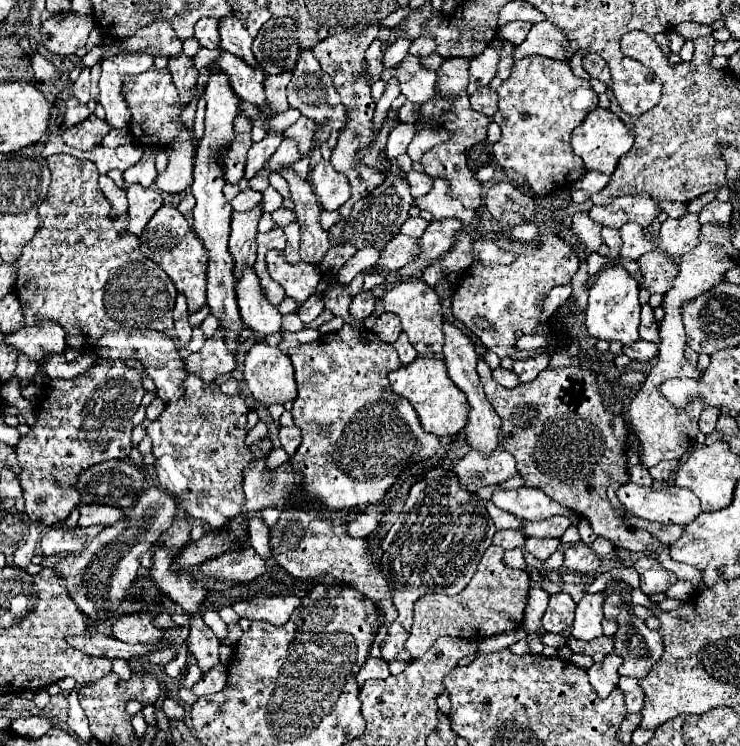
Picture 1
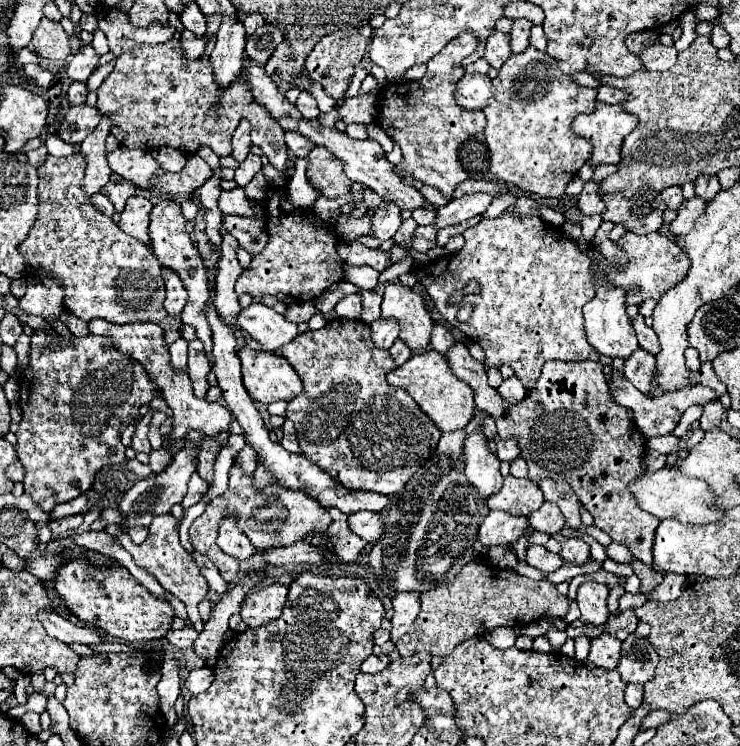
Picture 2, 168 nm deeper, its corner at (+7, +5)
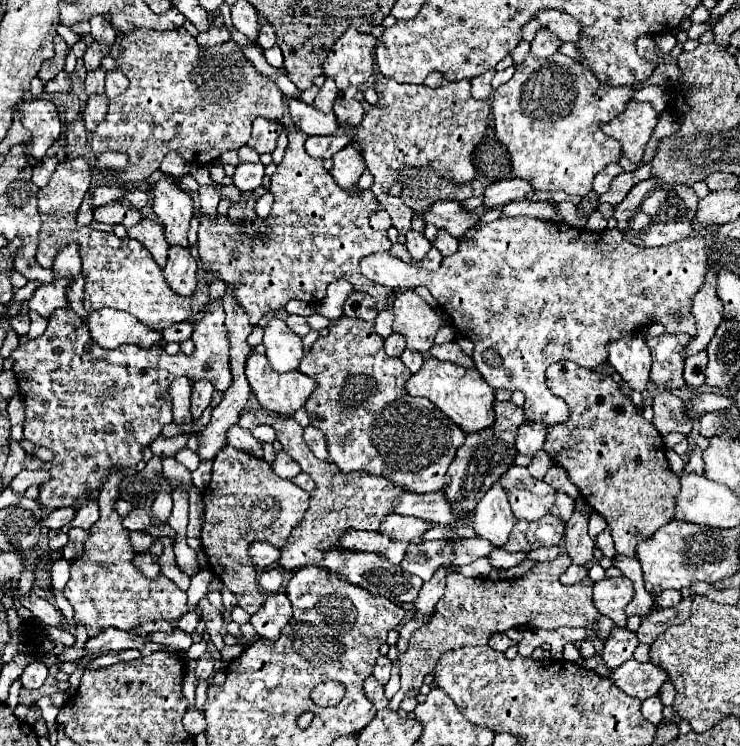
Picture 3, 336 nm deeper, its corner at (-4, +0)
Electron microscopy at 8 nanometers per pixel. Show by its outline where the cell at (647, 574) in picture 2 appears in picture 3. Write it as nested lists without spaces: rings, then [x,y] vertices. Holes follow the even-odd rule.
[[[663,591],[663,595],[659,595],[657,605],[659,607],[675,607],[681,601],[681,593],[679,591]]]

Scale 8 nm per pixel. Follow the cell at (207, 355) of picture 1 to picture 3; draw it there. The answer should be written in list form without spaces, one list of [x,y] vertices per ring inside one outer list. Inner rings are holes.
[[[205,379],[193,383],[193,395],[191,395],[191,415],[193,415],[193,419],[199,419],[203,415],[203,411],[211,403],[211,395],[213,395],[211,383],[207,383]]]

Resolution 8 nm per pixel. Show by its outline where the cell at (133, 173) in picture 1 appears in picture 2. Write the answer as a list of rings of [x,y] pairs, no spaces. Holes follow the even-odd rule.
[[[122,180],[122,182],[110,182],[108,186],[104,186],[102,194],[110,198],[110,202],[114,204],[116,212],[122,212],[126,206],[126,200],[136,192],[136,184]]]

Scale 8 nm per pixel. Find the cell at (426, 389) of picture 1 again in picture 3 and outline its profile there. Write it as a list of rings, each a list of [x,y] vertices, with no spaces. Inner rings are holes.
[[[427,359],[423,363],[423,367],[415,375],[411,375],[405,389],[413,397],[427,397],[451,421],[455,421],[465,433],[475,433],[475,431],[487,429],[495,423],[495,411],[493,411],[495,389],[481,377],[481,373],[475,367],[465,369],[455,363]]]

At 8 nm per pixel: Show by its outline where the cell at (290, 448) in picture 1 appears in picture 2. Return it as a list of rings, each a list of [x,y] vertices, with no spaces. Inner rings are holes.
[[[286,420],[284,426],[282,426],[282,430],[284,430],[284,436],[282,436],[280,444],[282,444],[286,450],[290,450],[290,452],[300,452],[298,442],[296,442],[296,430],[294,430],[294,424],[292,424],[290,420]]]

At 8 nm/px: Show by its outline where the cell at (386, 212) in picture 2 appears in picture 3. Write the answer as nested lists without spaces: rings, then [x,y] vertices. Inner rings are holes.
[[[379,77],[375,81],[375,91],[379,101],[363,115],[357,137],[363,147],[365,165],[373,175],[371,191],[377,203],[391,215],[393,227],[399,233],[407,233],[411,229],[413,211],[399,197],[389,194],[395,175],[407,165],[427,165],[455,183],[473,181],[477,175],[472,160],[473,149],[485,137],[489,125],[489,103],[471,97],[467,79],[443,81],[441,87],[429,89],[425,85],[399,85],[393,79]]]

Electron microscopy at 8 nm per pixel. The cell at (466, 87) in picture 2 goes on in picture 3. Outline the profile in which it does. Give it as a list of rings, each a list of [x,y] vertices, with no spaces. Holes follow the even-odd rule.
[[[489,69],[489,71],[485,71],[483,75],[471,79],[471,93],[473,93],[475,99],[489,99],[489,95],[491,95],[491,91],[493,91],[493,89],[491,89],[491,79],[493,79],[493,75],[495,75],[495,69]]]

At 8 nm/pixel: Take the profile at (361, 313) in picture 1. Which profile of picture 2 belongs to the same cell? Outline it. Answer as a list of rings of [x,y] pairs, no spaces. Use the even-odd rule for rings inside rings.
[[[352,294],[352,296],[342,298],[334,308],[338,318],[346,318],[346,320],[360,320],[360,310],[362,310],[360,294]]]

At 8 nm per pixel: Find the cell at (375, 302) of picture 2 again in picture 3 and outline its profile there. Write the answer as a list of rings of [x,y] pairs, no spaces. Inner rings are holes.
[[[287,127],[285,133],[289,145],[271,177],[269,191],[275,201],[267,219],[233,223],[227,215],[217,213],[209,217],[203,211],[195,213],[201,219],[197,249],[205,281],[221,279],[233,291],[253,327],[267,311],[283,309],[291,299],[301,299],[309,305],[319,303],[327,287],[337,279],[349,281],[355,291],[369,293],[377,303],[377,311],[387,309],[393,289],[371,283],[359,271],[363,257],[391,249],[387,231],[373,231],[369,225],[369,217],[379,211],[375,195],[371,191],[357,191],[353,195],[339,187],[329,171],[325,171],[323,159],[305,153],[303,145],[309,135],[303,135],[297,127]]]

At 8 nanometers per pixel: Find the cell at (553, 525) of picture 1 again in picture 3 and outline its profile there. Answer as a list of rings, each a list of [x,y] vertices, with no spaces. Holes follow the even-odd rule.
[[[561,489],[555,493],[557,497],[555,497],[555,503],[553,503],[553,507],[551,507],[551,515],[557,515],[557,517],[561,517],[563,521],[567,521],[569,517],[571,517],[571,511],[573,511],[573,507],[575,507],[575,501],[569,497],[569,495],[565,495]]]

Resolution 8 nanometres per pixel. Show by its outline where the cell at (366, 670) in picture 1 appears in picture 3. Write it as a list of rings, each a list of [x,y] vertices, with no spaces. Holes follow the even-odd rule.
[[[377,657],[377,665],[373,669],[373,675],[377,677],[379,683],[387,685],[389,681],[389,675],[391,675],[391,661],[387,657]]]

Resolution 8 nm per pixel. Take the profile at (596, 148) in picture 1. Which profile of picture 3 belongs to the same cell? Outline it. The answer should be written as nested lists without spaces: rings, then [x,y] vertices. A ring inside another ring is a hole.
[[[629,101],[627,109],[613,121],[603,123],[601,129],[605,135],[621,143],[623,155],[629,161],[639,163],[645,153],[645,143],[649,141],[657,121],[659,121],[659,113],[653,109],[651,103]]]

